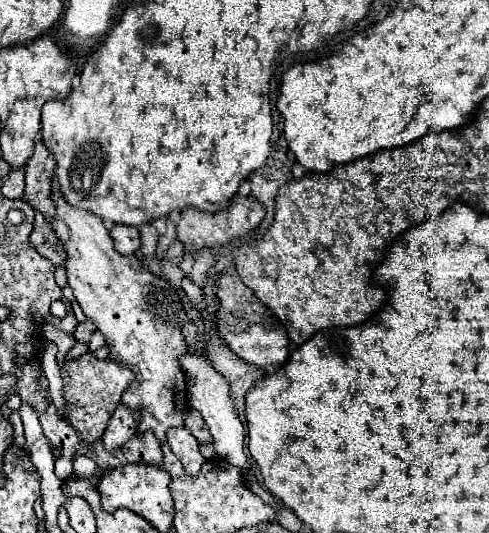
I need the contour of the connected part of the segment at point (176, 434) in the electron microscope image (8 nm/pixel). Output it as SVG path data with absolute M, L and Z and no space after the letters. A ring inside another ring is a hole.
M172 427L168 429L166 437L168 437L168 445L172 447L174 455L182 461L184 471L188 475L196 475L204 463L196 437L186 427Z

